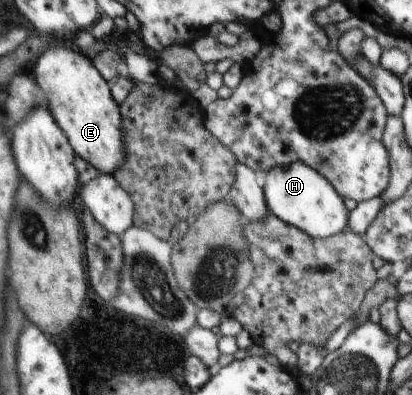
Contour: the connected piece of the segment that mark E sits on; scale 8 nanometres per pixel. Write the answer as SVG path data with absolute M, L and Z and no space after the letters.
M62 45L50 46L46 52L40 52L36 56L36 60L30 65L30 74L38 82L38 86L44 90L48 98L48 106L50 106L49 111L53 114L58 126L68 136L69 142L76 151L76 157L92 164L99 173L111 175L117 173L118 168L122 168L126 162L121 109L119 103L114 102L107 81L102 78L102 74L96 70L91 60L78 52L74 54L74 50L70 48L62 48Z

